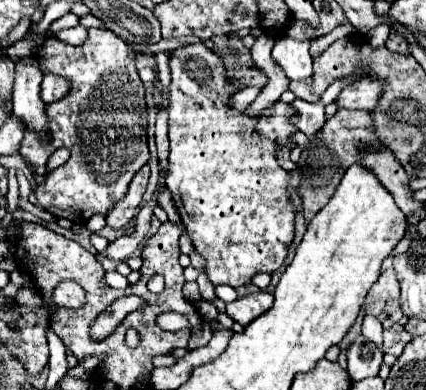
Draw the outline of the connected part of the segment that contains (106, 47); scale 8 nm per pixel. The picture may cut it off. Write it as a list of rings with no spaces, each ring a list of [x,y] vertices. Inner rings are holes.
[[[88,28],[88,42],[80,48],[74,48],[70,44],[60,42],[58,38],[50,36],[40,54],[40,70],[44,74],[60,74],[70,80],[72,88],[70,94],[64,96],[58,102],[46,104],[46,114],[50,120],[50,130],[44,138],[36,136],[34,132],[26,130],[24,140],[20,146],[20,156],[24,158],[26,166],[34,170],[34,174],[44,174],[46,182],[42,186],[36,186],[36,198],[50,214],[58,218],[68,218],[76,224],[84,224],[94,214],[104,214],[108,208],[118,202],[126,190],[132,176],[148,162],[148,142],[146,142],[146,126],[148,126],[148,112],[146,112],[146,98],[144,98],[144,84],[138,78],[136,70],[136,54],[124,44],[124,40],[116,38],[110,30],[100,28]],[[66,148],[70,150],[70,158],[54,168],[48,170],[48,158],[54,150]]]

